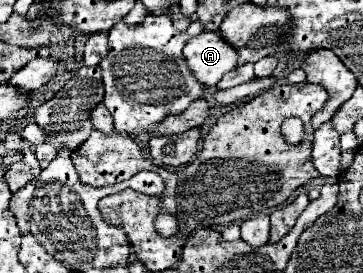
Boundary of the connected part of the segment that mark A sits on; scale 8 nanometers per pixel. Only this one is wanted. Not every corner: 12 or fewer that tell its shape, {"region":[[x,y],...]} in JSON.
{"region":[[218,32],[184,46],[194,76],[216,86],[238,66],[238,54]]}

